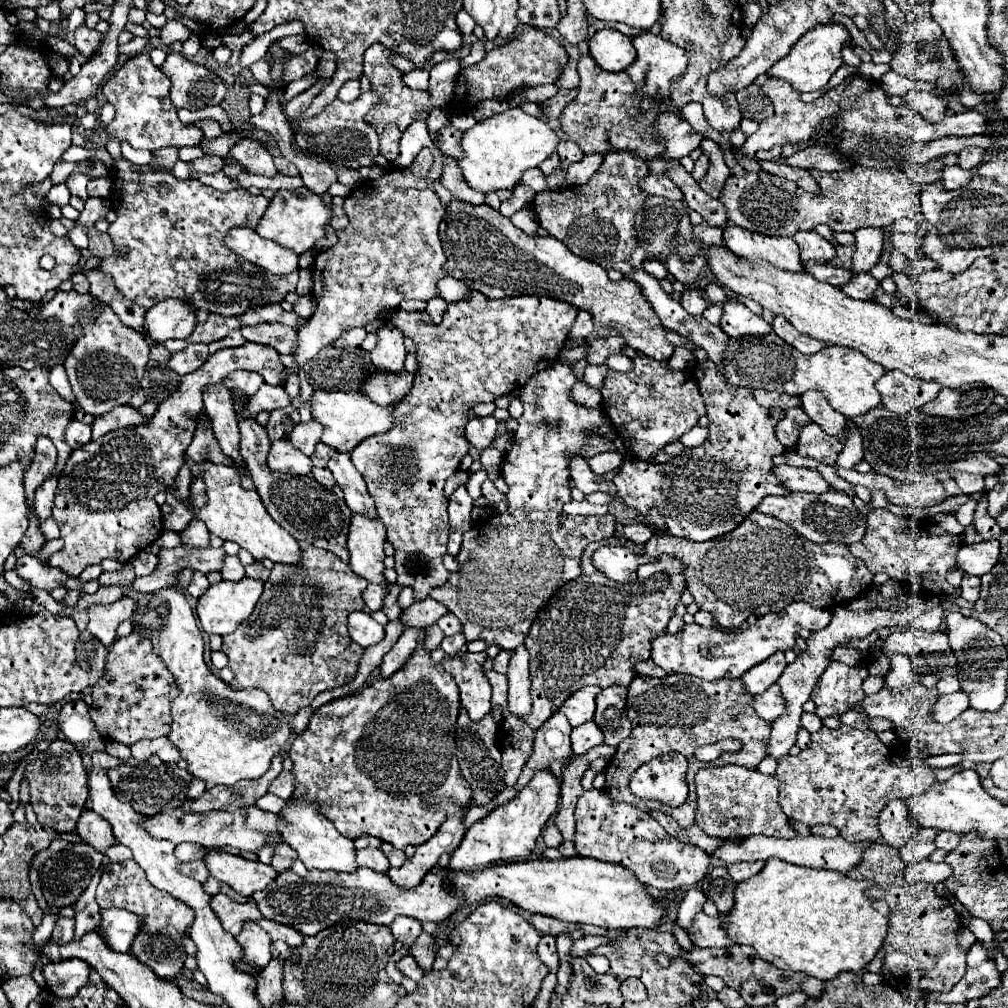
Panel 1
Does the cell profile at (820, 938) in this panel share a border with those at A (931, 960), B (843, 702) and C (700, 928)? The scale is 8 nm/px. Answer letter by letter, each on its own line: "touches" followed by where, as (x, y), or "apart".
A: touches (873, 899)
B: apart
C: touches (725, 930)

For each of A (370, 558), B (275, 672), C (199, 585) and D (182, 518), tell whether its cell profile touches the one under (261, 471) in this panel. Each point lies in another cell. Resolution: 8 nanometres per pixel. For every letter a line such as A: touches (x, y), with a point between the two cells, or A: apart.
A: touches (346, 538)
B: touches (328, 551)
C: apart
D: apart

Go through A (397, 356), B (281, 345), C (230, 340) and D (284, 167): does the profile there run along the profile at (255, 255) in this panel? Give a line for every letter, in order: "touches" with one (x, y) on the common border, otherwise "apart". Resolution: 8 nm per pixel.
A: apart
B: apart
C: apart
D: apart

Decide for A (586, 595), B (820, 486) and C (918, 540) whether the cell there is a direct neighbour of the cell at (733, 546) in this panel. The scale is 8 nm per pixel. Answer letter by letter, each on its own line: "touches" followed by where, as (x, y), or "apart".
A: touches (678, 559)
B: apart
C: touches (861, 560)

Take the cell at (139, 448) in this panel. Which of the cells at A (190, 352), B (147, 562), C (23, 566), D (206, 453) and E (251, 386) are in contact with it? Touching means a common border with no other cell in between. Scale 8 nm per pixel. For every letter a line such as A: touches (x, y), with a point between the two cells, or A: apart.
A: touches (198, 367)
B: touches (135, 555)
C: touches (62, 570)
D: touches (190, 442)
E: touches (248, 371)

